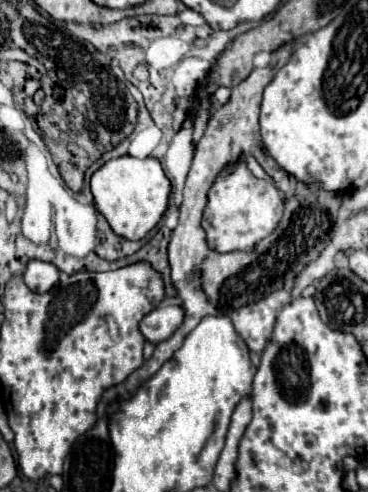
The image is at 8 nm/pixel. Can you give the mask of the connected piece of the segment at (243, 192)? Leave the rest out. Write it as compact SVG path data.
M239 161L231 167L227 167L217 177L215 185L211 187L209 203L207 203L207 209L205 209L205 215L203 215L203 229L207 231L207 241L209 241L211 249L215 249L219 253L251 251L255 247L255 243L259 243L263 237L267 237L275 229L281 215L283 215L283 197L275 189L275 185L271 181L253 177L253 173L247 169L247 165L243 161Z

